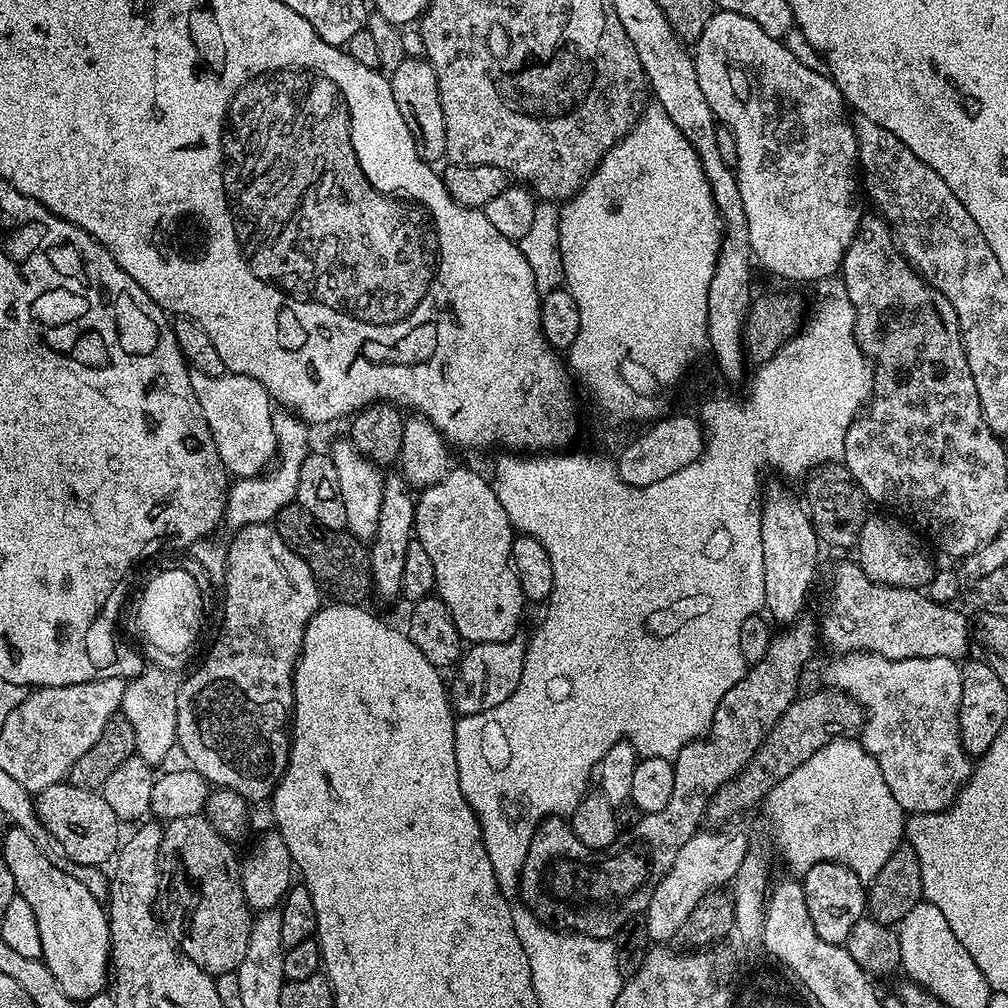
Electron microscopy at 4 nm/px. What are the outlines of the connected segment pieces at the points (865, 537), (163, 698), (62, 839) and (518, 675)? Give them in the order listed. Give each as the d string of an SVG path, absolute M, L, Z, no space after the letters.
M872 514L865 519L854 546L855 552L858 552L856 563L868 578L882 585L919 589L929 585L935 576L936 568L932 566L924 550L921 537L903 519L890 514L884 515L888 516Z
M162 666L155 667L147 667L127 683L121 704L121 713L134 726L136 753L149 766L157 766L177 745L177 704L182 683L177 673Z
M61 782L46 786L46 790L35 793L34 799L38 818L54 838L56 847L69 860L75 864L104 866L108 859L109 863L117 855L122 843L122 822L116 817L114 810L110 810L106 798L99 791Z
M520 638L471 645L455 665L456 677L450 680L450 699L453 709L460 716L473 716L493 708L496 704L506 702L506 698L514 694L522 678L525 647L525 641Z

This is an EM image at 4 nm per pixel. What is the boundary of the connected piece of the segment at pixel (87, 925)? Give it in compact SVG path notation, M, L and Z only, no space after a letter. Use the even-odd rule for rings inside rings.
M15 826L7 830L2 858L10 874L14 874L16 895L26 898L30 910L34 910L34 918L38 918L44 965L71 1000L83 1002L105 991L110 984L112 955L112 935L108 929L105 905L96 900L86 885L78 882L78 878L50 862L26 830Z

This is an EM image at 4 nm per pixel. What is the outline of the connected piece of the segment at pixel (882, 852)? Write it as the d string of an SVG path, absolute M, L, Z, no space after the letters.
M856 738L832 740L822 750L818 750L794 774L790 774L781 784L775 784L768 791L766 809L768 820L776 831L776 844L784 855L784 860L796 871L803 874L818 862L834 862L854 870L859 880L871 882L878 870L886 866L886 858L906 836L906 813L898 802L894 802L894 794L890 794L890 786L886 786L886 778L882 778L882 770L878 770L878 762L871 756Z

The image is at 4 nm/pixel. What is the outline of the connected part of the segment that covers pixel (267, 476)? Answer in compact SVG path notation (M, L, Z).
M280 410L273 415L274 434L276 435L276 458L274 463L263 474L258 476L246 476L237 479L228 489L228 501L224 507L225 525L229 524L232 530L239 530L251 524L266 524L275 521L276 516L283 507L293 503L298 490L298 470L302 470L302 462L310 454L308 448L309 425L305 424L299 416L288 410Z

